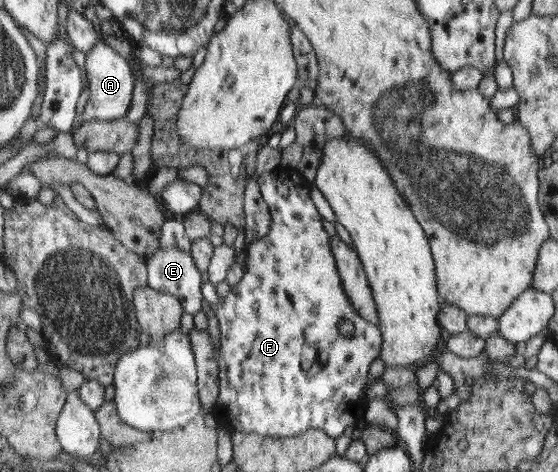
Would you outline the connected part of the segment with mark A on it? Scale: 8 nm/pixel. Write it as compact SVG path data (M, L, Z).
M100 40L92 49L85 53L85 72L89 78L90 101L82 114L78 115L78 122L74 123L72 130L88 120L115 120L128 114L130 105L134 100L136 78L134 72L123 56Z

